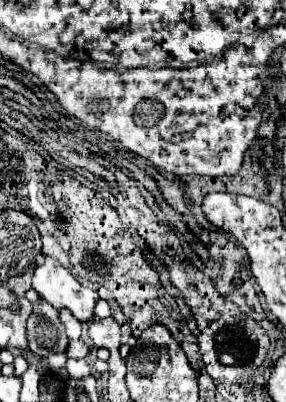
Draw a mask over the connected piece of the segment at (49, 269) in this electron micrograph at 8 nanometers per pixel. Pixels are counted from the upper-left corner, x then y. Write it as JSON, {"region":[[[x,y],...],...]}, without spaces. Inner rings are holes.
{"region":[[[47,257],[45,263],[35,269],[33,289],[57,311],[67,309],[81,323],[91,321],[95,303],[99,301],[93,289],[83,287],[63,265],[51,257]]]}

